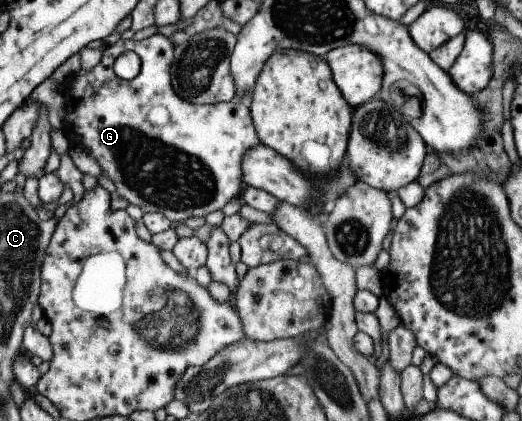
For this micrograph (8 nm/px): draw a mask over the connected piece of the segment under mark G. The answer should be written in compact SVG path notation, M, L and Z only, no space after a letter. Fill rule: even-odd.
M155 33L145 39L139 41L133 41L132 39L118 39L115 43L106 45L101 49L101 56L99 62L93 68L85 70L84 68L78 69L74 74L70 76L65 85L65 112L63 122L69 125L75 136L79 138L79 144L87 151L87 154L95 159L97 166L103 175L107 176L113 186L115 186L115 192L117 196L121 196L127 200L128 204L134 204L139 206L143 213L159 213L165 218L168 218L171 222L183 223L186 218L189 217L203 217L208 212L214 210L220 210L220 208L233 197L239 197L241 189L244 188L244 184L241 180L240 162L243 153L255 146L257 143L261 143L255 134L253 123L248 111L247 105L241 104L239 100L235 98L226 103L215 103L212 105L194 105L190 102L180 99L174 94L170 85L170 68L173 62L174 46L172 42L165 36ZM131 51L137 54L140 58L140 71L135 78L131 80L125 80L117 78L112 69L112 64L115 58L122 52Z

